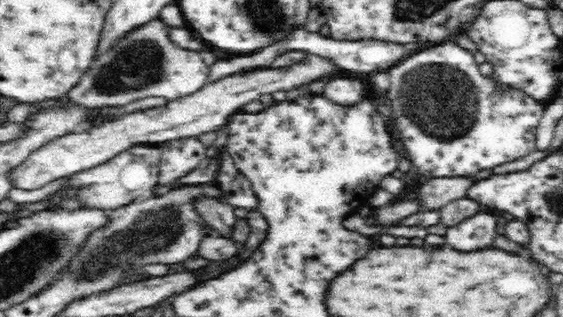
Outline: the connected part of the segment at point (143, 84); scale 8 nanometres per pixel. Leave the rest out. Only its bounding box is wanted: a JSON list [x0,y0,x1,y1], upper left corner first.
[67,19,210,107]

